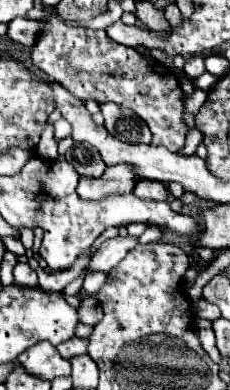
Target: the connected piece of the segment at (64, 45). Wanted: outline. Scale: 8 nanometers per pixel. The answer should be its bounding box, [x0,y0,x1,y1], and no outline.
[31,16,187,152]

